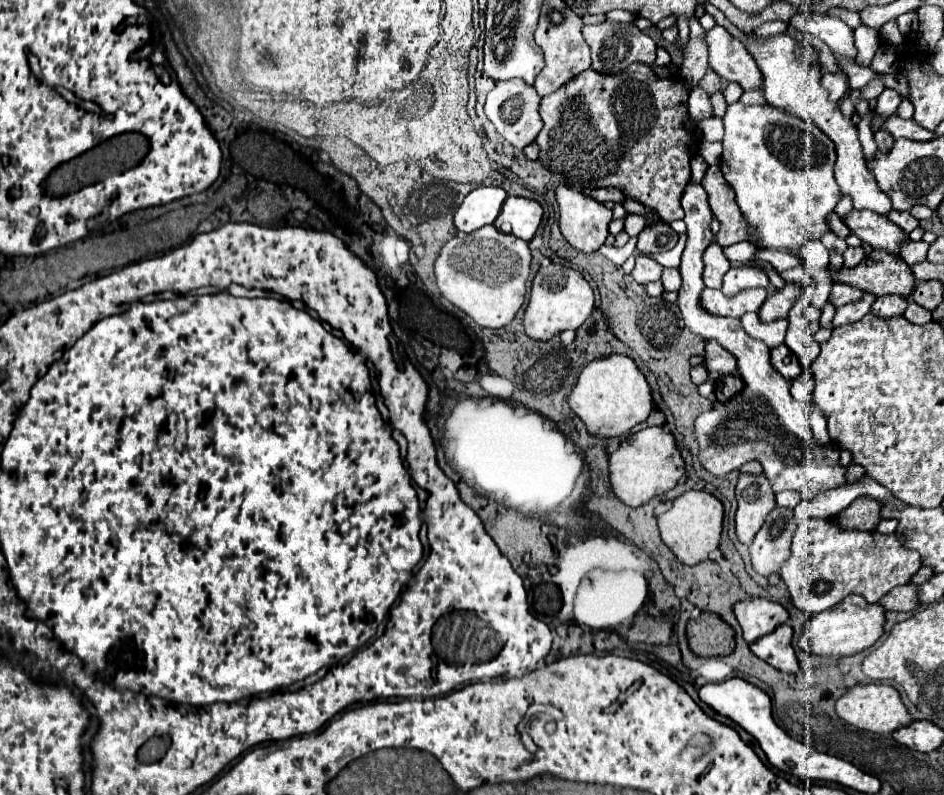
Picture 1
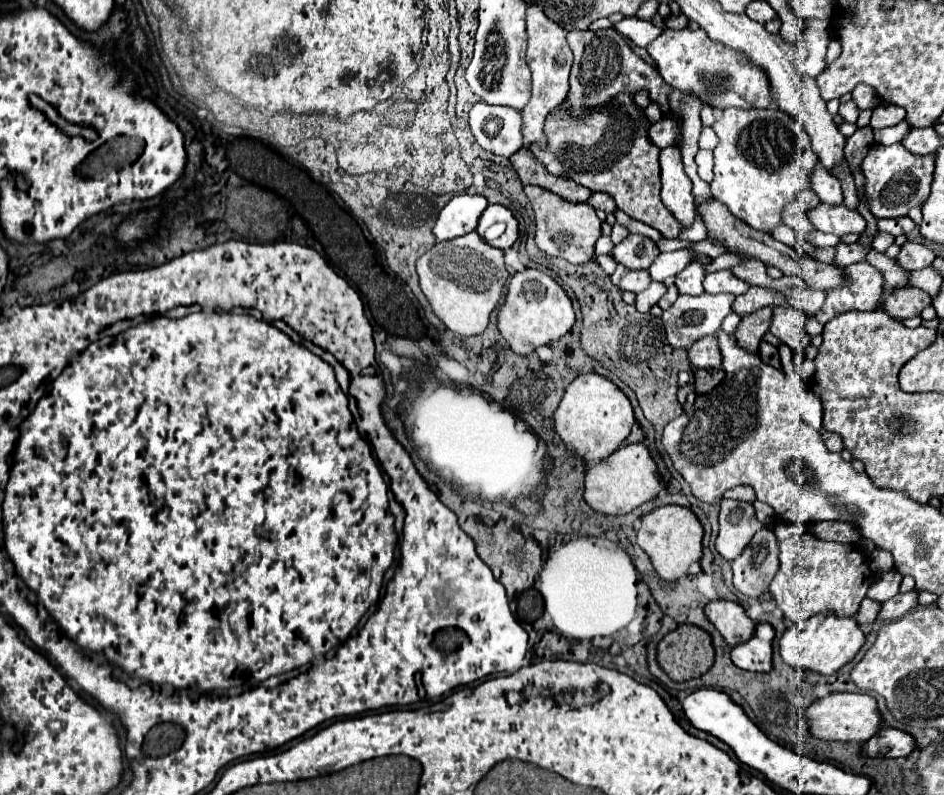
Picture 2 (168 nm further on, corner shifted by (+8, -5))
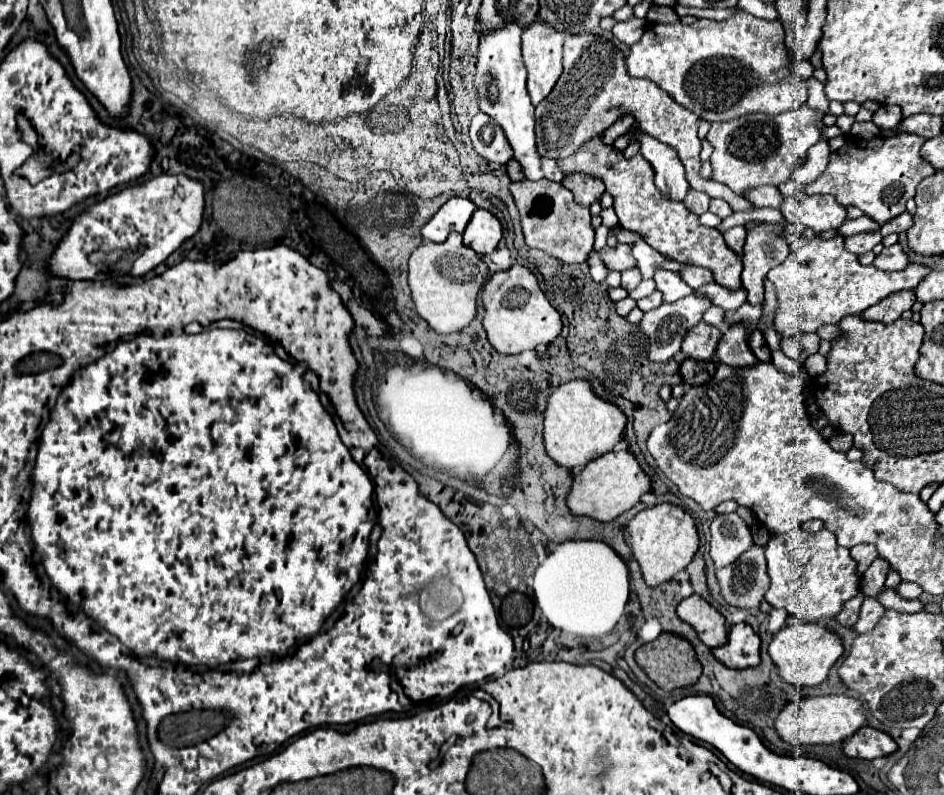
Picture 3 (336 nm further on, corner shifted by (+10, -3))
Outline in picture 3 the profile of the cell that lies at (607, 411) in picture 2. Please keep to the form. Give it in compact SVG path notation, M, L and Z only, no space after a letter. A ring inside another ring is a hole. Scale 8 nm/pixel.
M573 379L569 383L559 385L547 403L545 409L545 449L547 455L571 471L579 471L589 461L613 451L617 441L623 437L627 425L625 413L615 405L609 403L593 391L591 381L587 379Z

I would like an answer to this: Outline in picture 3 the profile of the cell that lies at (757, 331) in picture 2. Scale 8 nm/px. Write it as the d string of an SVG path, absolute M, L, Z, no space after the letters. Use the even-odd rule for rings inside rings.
M735 323L729 327L729 331L721 337L717 347L717 359L731 365L731 367L749 367L757 359L749 349L749 325L747 323Z

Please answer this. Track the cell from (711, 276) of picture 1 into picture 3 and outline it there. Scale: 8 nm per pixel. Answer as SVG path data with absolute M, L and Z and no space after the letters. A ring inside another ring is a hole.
M659 269L653 279L657 283L657 289L663 293L663 301L667 301L667 303L677 301L677 299L693 293L693 289L683 281L683 277L677 271Z

